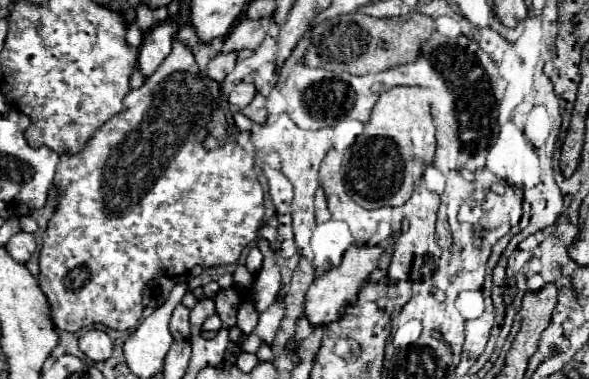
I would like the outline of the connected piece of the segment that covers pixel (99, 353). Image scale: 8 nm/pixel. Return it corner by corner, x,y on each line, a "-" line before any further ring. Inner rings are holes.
89,329
79,337
79,349
91,361
107,361
113,353
113,341
103,329

